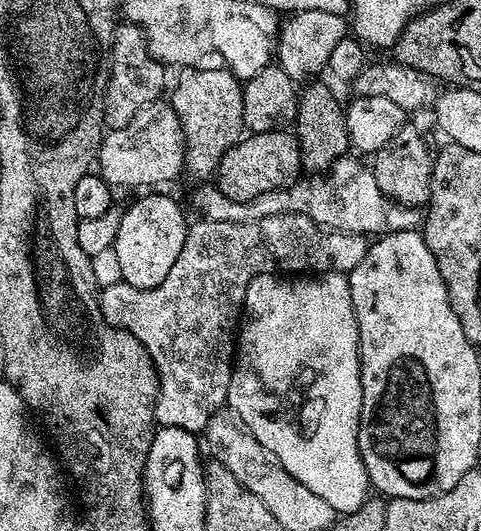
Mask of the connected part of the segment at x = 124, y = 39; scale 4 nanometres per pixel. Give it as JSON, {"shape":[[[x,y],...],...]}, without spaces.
{"shape":[[[121,22],[116,25],[113,33],[113,51],[109,58],[109,81],[105,91],[105,127],[112,130],[127,126],[139,110],[143,110],[148,104],[156,104],[162,99],[161,91],[165,88],[166,65],[156,60],[149,52],[149,44],[145,41],[143,30],[138,24]]]}

